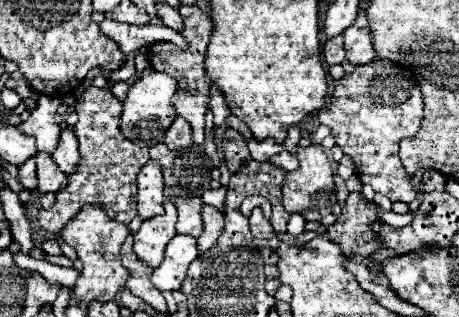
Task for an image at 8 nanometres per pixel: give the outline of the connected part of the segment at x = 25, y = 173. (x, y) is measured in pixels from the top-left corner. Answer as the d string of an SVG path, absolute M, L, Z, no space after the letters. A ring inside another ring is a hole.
M30 158L30 162L26 162L18 168L18 178L20 178L22 186L36 190L36 162L34 162L34 158Z

